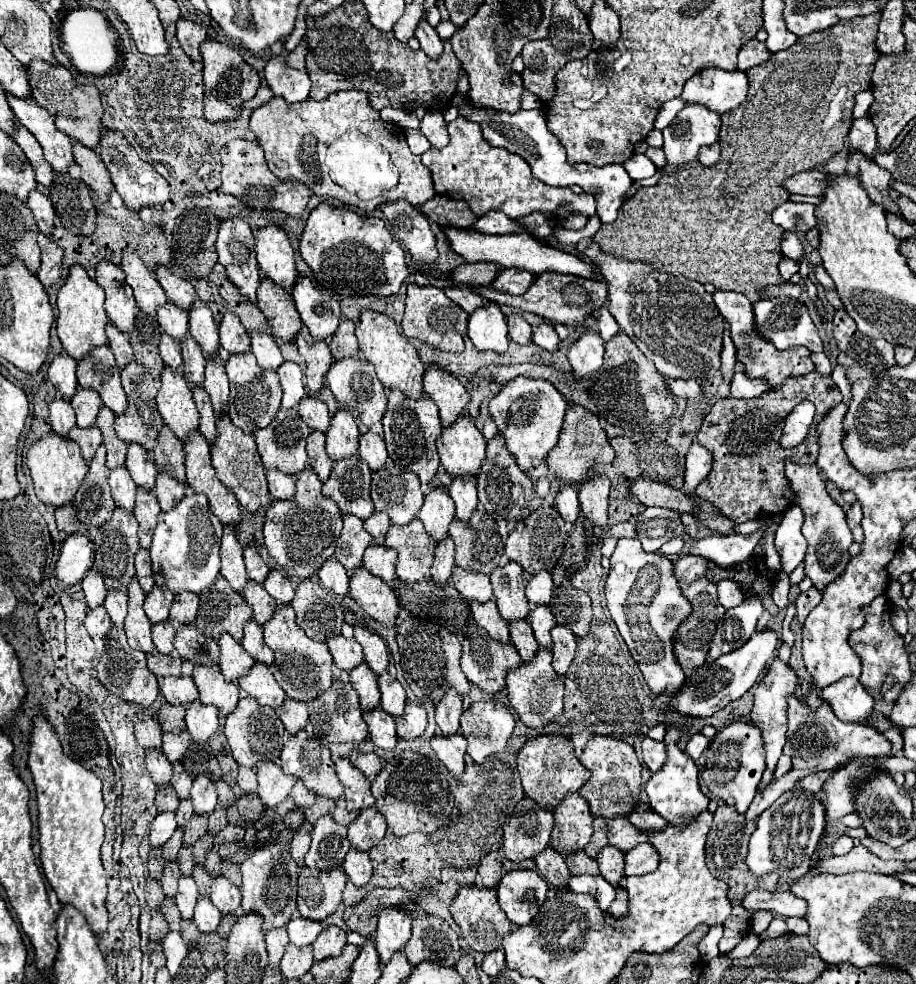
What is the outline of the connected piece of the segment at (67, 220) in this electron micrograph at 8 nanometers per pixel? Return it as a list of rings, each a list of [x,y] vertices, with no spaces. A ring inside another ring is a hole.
[[[54,173],[48,197],[52,201],[52,207],[54,207],[60,223],[66,229],[70,229],[76,235],[92,235],[94,233],[94,227],[96,227],[96,207],[94,207],[92,199],[90,199],[90,189],[88,189],[86,183],[74,179],[70,173]]]

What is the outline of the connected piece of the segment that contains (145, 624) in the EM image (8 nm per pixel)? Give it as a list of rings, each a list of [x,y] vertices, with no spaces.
[[[132,577],[130,585],[128,585],[128,615],[124,621],[124,631],[128,635],[128,643],[130,647],[136,647],[144,653],[152,653],[156,647],[152,643],[150,637],[150,619],[146,617],[142,603],[144,603],[144,591],[138,585],[138,579]]]

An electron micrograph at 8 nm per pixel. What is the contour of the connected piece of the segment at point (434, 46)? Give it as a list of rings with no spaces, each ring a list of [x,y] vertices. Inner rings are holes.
[[[420,21],[416,31],[414,31],[414,37],[420,41],[420,47],[424,53],[428,53],[428,57],[436,59],[442,55],[442,39],[438,37],[436,29],[430,27],[428,21]]]

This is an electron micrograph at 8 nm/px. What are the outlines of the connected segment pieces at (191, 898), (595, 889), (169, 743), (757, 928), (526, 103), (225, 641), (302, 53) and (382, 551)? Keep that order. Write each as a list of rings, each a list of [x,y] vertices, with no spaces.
[[[182,875],[178,879],[178,893],[174,897],[174,901],[176,901],[176,905],[178,905],[180,913],[182,913],[182,919],[192,919],[194,905],[198,901],[198,897],[200,897],[200,893],[198,893],[198,887],[196,887],[194,879]]]
[[[572,875],[568,881],[568,887],[574,893],[588,893],[596,897],[600,909],[604,911],[610,907],[616,895],[616,889],[602,875]]]
[[[182,731],[182,733],[164,733],[162,735],[162,751],[166,753],[170,763],[180,761],[184,751],[188,749],[188,745],[190,745],[188,731]]]
[[[756,911],[756,915],[752,915],[752,925],[750,925],[750,931],[754,935],[760,935],[772,921],[772,913],[770,911]]]
[[[524,89],[522,91],[522,99],[520,99],[520,107],[522,109],[542,109],[542,101],[534,93]]]
[[[222,633],[218,639],[220,645],[220,659],[218,665],[228,681],[238,681],[242,675],[246,675],[254,663],[254,659],[242,649],[238,641],[232,639],[232,635]]]
[[[302,41],[300,47],[288,57],[288,65],[294,67],[294,69],[304,69],[304,57],[306,57],[306,51],[308,51],[308,49],[306,49],[306,43]]]
[[[370,543],[366,553],[364,553],[364,567],[372,573],[378,575],[382,581],[392,581],[396,577],[396,551],[386,547],[386,545],[376,545]]]

